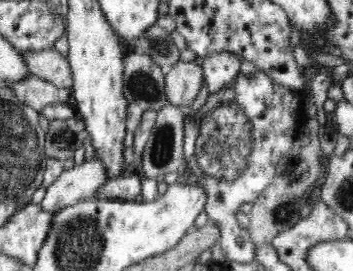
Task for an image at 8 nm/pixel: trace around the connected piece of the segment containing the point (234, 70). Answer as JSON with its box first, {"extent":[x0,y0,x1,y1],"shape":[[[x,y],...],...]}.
{"extent":[203,53,241,97],"shape":[[[216,53],[204,59],[203,75],[208,97],[232,90],[241,75],[241,62],[231,53]]]}

